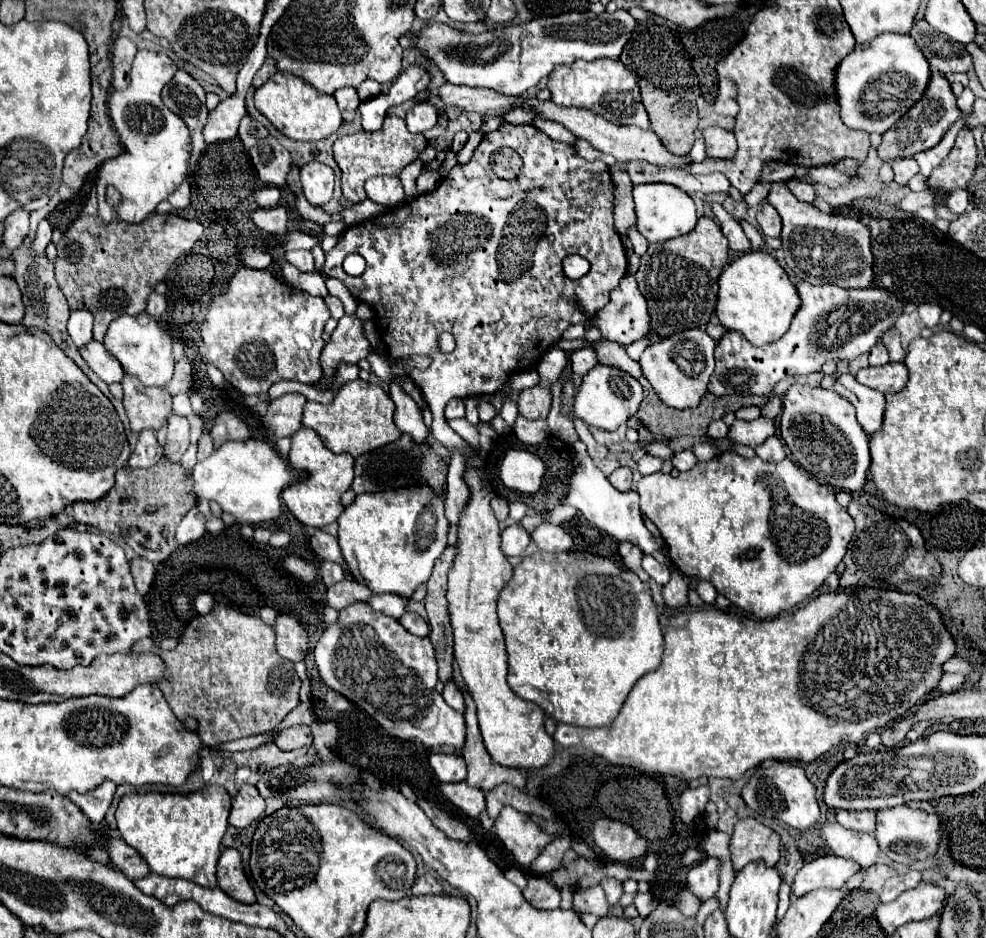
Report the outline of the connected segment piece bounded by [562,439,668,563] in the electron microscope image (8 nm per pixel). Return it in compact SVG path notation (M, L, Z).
M578 439L576 443L571 445L572 447L572 462L574 470L570 475L570 485L568 485L568 493L564 497L564 505L570 505L570 507L576 507L590 523L594 523L598 529L606 531L608 535L612 535L614 539L618 541L630 541L634 545L638 545L646 555L652 555L656 557L660 563L668 563L668 555L666 555L666 545L662 539L654 537L644 521L642 521L642 513L640 513L640 507L638 507L638 493L634 491L626 491L626 493L620 493L616 491L608 477L592 463L590 455L588 455L587 447Z

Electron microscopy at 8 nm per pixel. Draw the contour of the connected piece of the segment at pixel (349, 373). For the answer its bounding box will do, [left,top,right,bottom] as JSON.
[318,364,360,390]

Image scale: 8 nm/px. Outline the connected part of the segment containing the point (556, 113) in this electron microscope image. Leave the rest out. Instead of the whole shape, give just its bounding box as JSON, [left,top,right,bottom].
[526,99,688,167]

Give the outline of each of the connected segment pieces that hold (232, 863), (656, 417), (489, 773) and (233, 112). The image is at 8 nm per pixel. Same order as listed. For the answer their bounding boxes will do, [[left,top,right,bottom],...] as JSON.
[[218,849,256,903],[636,375,750,439],[462,691,526,791],[204,93,246,145]]

